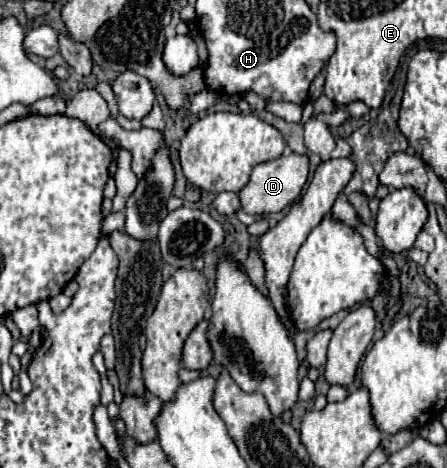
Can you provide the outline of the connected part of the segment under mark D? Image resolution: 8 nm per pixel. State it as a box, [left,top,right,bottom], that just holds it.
[240,154,308,214]

